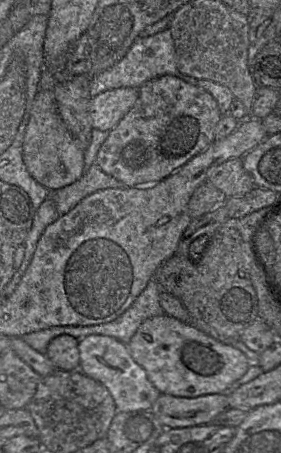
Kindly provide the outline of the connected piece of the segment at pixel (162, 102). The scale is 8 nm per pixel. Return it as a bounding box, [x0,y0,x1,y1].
[96,76,222,187]

